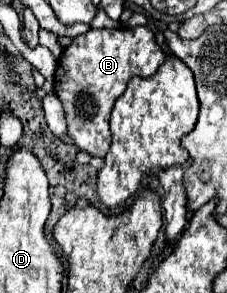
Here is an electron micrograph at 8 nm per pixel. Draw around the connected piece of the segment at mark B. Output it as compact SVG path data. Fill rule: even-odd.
M149 27L89 29L75 37L71 45L65 47L55 71L55 93L63 103L73 143L95 157L105 157L111 147L109 115L115 99L133 77L155 75L165 63L165 57L165 51L157 45Z

